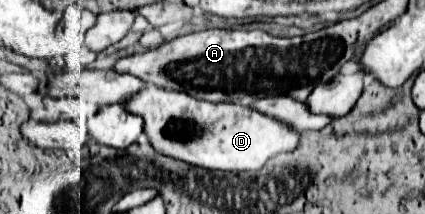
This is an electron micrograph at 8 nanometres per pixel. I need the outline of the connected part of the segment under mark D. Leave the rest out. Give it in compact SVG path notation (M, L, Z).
M147 86L127 98L125 108L145 120L143 132L157 152L209 170L259 170L271 156L291 152L299 144L299 132L249 106L213 104L187 92Z

